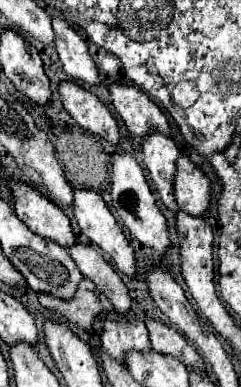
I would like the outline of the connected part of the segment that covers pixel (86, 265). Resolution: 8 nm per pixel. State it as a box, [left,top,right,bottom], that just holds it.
[70,242,132,316]

